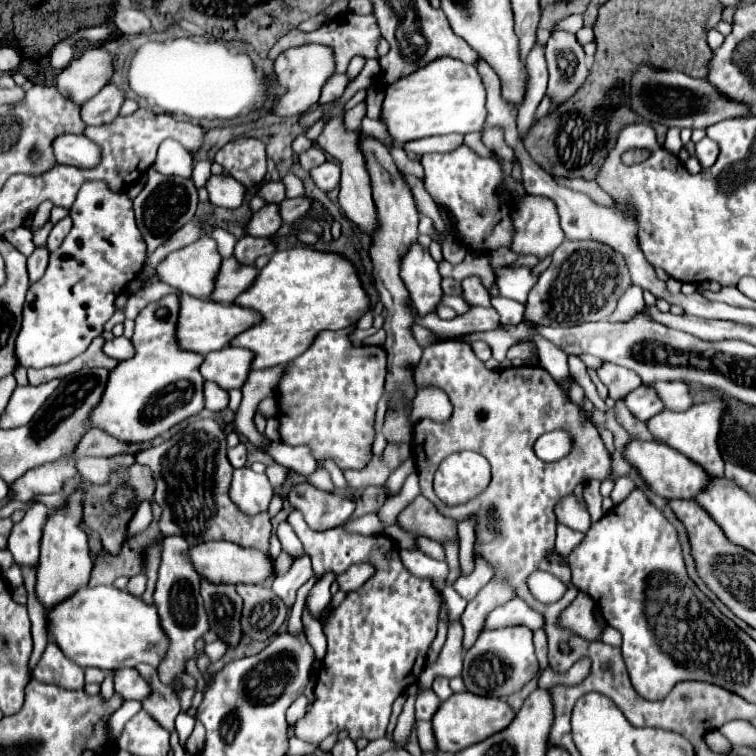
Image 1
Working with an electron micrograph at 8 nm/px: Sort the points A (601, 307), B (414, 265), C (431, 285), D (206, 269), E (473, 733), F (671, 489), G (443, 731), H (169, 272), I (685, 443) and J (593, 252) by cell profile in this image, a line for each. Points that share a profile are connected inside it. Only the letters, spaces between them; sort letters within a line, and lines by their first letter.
A J
B C
D H
E G
F
I

